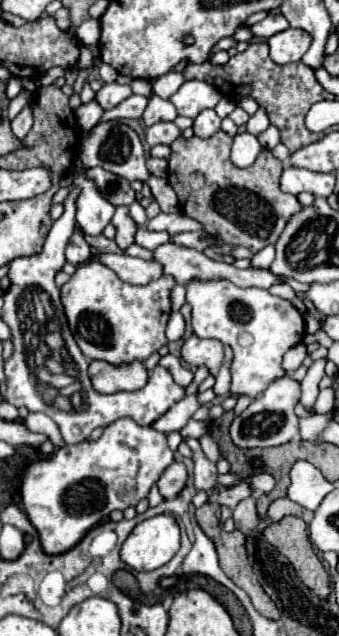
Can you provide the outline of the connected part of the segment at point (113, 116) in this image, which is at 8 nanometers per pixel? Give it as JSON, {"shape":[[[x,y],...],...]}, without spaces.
{"shape":[[[131,94],[129,98],[125,98],[119,106],[105,110],[99,122],[109,122],[109,120],[119,120],[119,118],[141,118],[143,110],[147,106],[147,98],[139,96],[139,94]]]}

